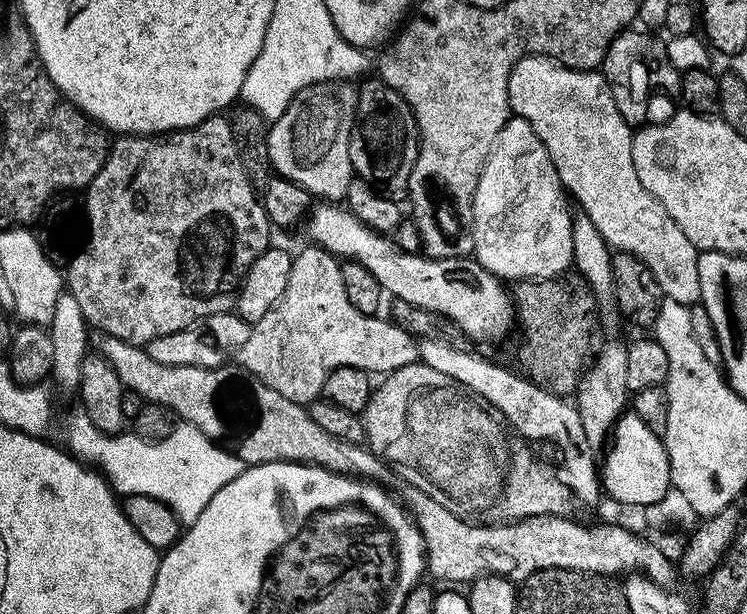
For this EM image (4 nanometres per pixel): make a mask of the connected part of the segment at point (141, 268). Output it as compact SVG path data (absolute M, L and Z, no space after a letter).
M224 114L211 116L201 124L196 124L192 128L179 128L176 132L161 132L150 136L124 134L113 139L106 162L102 170L98 170L94 182L88 184L86 195L88 197L82 200L82 204L86 209L88 245L73 258L68 272L66 268L66 288L78 301L78 310L82 310L82 314L96 332L105 332L114 338L122 338L122 342L146 346L154 342L154 338L162 338L162 334L174 334L174 330L189 328L196 321L204 320L208 316L233 311L250 266L254 266L257 258L270 247L268 215L264 212L261 197L247 181L242 162L239 161L238 150L235 148L230 119Z

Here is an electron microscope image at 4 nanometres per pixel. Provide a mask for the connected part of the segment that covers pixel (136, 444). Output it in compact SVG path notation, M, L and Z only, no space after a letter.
M82 410L64 424L63 447L73 456L87 462L104 473L113 492L121 497L130 494L150 494L158 502L166 502L180 520L181 525L190 526L210 506L210 498L226 486L242 471L240 457L235 451L219 448L211 436L202 434L192 425L181 423L172 431L170 438L157 444L149 444L135 434L112 435L103 433L90 422Z

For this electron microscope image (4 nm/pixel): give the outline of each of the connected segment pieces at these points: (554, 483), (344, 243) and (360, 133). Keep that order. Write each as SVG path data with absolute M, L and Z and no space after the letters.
M422 362L402 366L396 372L387 373L381 380L384 381L381 384L379 381L375 385L370 402L362 413L366 444L374 455L379 456L385 464L391 467L393 473L403 483L418 486L430 498L434 498L434 502L446 506L446 510L450 510L450 514L458 514L460 520L471 524L511 524L517 520L529 520L531 516L568 516L571 513L572 504L574 505L571 490L562 481L556 479L555 475L548 473L547 476L543 466L536 461L535 454L531 452L533 449L530 447L529 441L522 436L513 435L509 425L499 415L493 414L492 405L487 404L476 393L469 392L466 386L462 386L462 382L458 382L454 378L446 378L446 374L438 374L438 370L434 370L434 366L426 366Z
M320 202L307 213L308 236L313 245L331 252L337 258L343 258L348 262L355 262L366 266L374 278L378 278L380 287L389 297L410 302L419 308L425 308L428 312L436 313L437 317L445 321L453 320L466 335L474 340L500 340L508 331L514 328L514 300L506 289L505 281L499 276L490 274L480 265L475 258L462 260L431 260L423 254L415 256L400 252L394 246L394 242L387 235L367 228L355 214L348 211L347 207L336 202Z
M379 78L368 80L358 88L360 97L356 107L356 123L352 125L350 138L350 162L352 171L359 179L367 182L377 193L397 202L403 201L408 195L410 174L416 165L420 149L420 131L416 128L416 119L410 106L395 92L389 84Z

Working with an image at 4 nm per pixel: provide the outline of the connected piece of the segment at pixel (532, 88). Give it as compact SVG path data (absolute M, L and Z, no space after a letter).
M527 56L514 66L508 83L506 104L515 115L520 116L538 134L557 168L557 176L565 189L580 203L580 210L588 215L594 226L608 243L609 249L629 252L642 262L654 274L658 286L667 299L689 306L700 300L698 260L700 252L678 230L674 218L666 214L662 202L658 202L648 193L646 186L638 182L638 170L634 170L632 157L633 129L624 121L618 106L608 88L608 81L596 70L568 68L550 56Z

